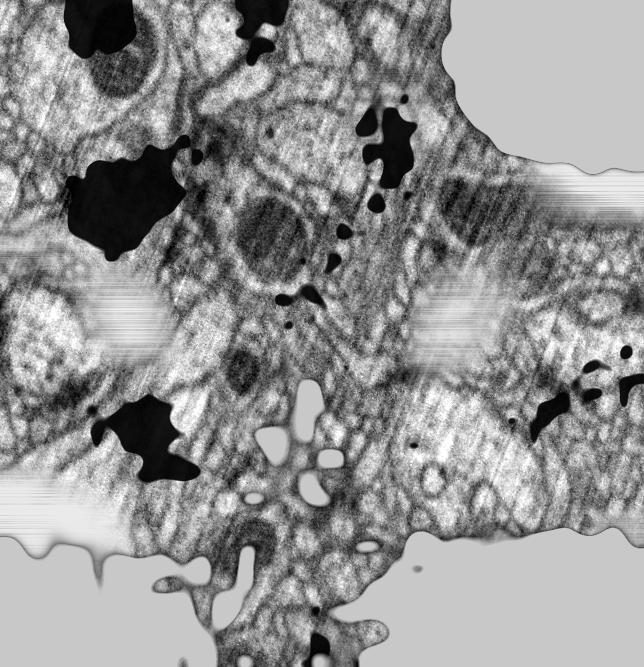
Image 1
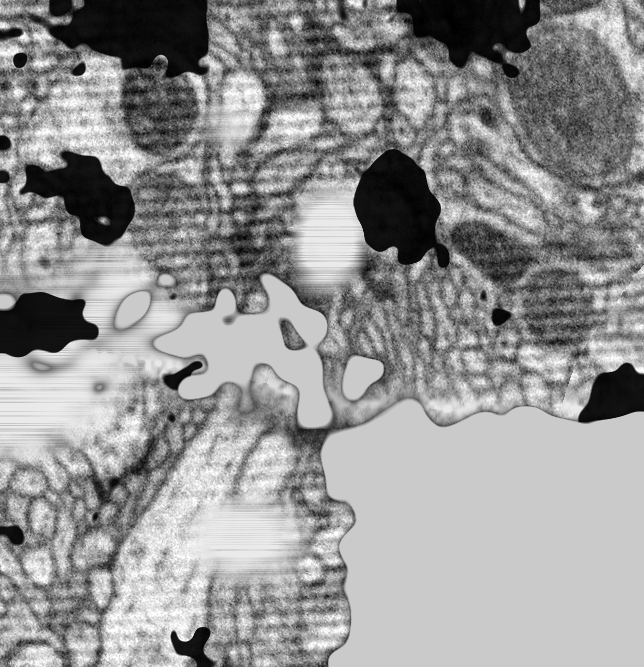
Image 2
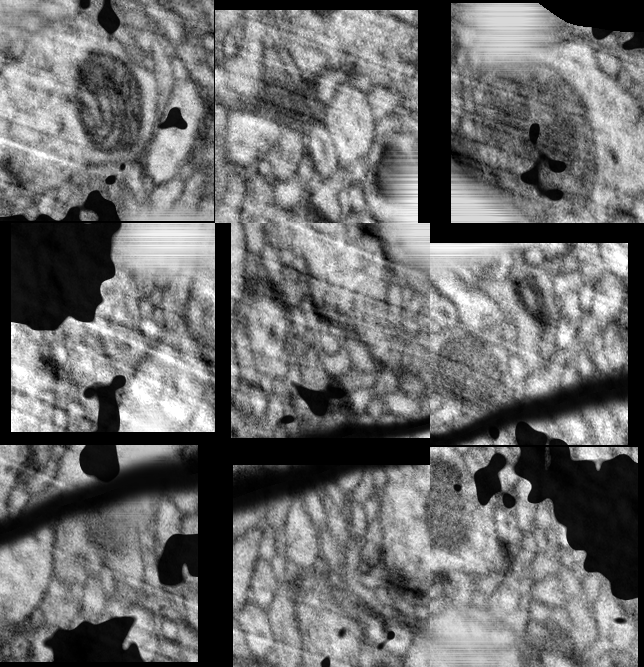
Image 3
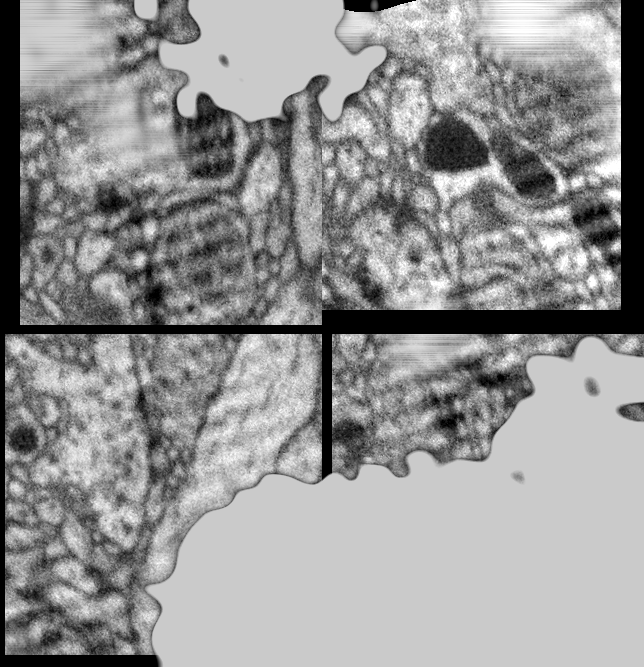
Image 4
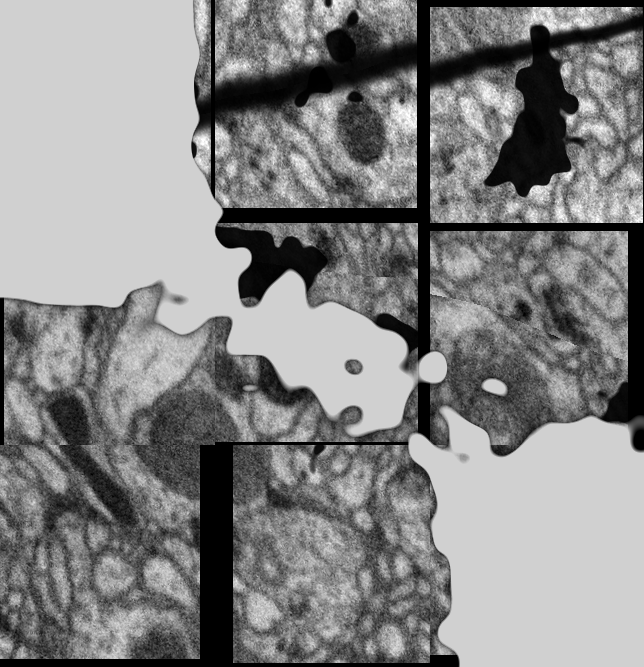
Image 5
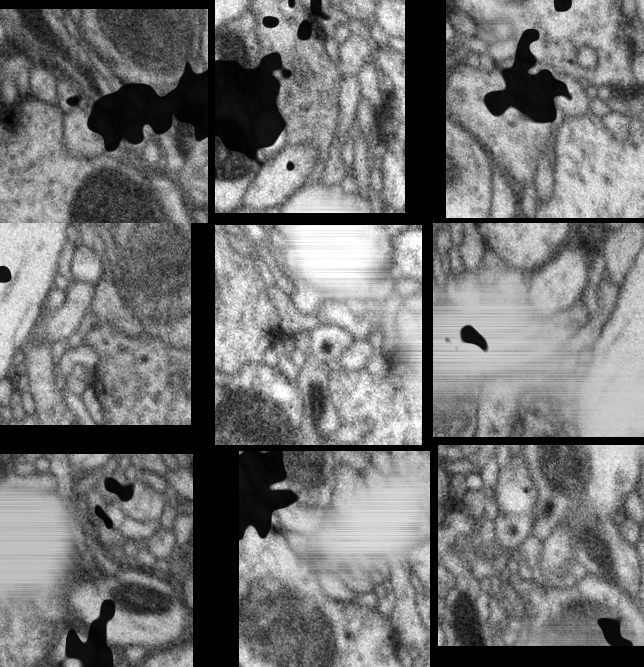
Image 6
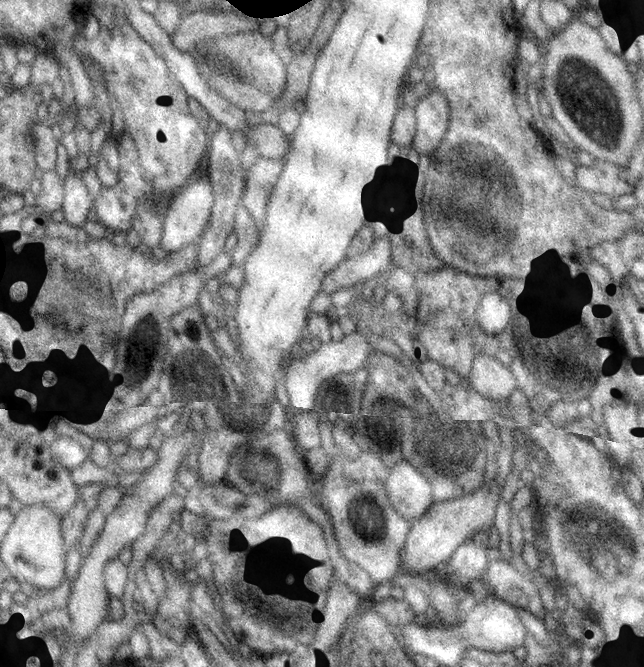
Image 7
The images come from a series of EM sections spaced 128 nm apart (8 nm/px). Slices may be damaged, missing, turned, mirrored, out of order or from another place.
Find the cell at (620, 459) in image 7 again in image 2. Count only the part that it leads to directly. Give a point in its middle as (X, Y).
(535, 392)

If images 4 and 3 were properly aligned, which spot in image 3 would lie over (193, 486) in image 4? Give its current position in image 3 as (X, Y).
(66, 477)

